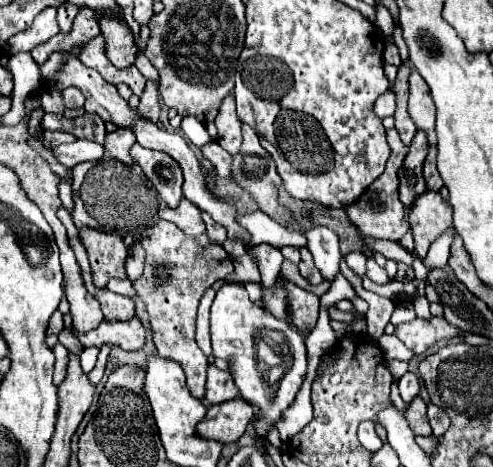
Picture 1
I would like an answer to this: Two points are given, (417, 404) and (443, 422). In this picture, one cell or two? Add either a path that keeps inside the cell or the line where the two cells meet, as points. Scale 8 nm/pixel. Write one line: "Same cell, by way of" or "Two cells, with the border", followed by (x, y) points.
Two cells, with the border (427, 405), (428, 418), (432, 427), (432, 434)

